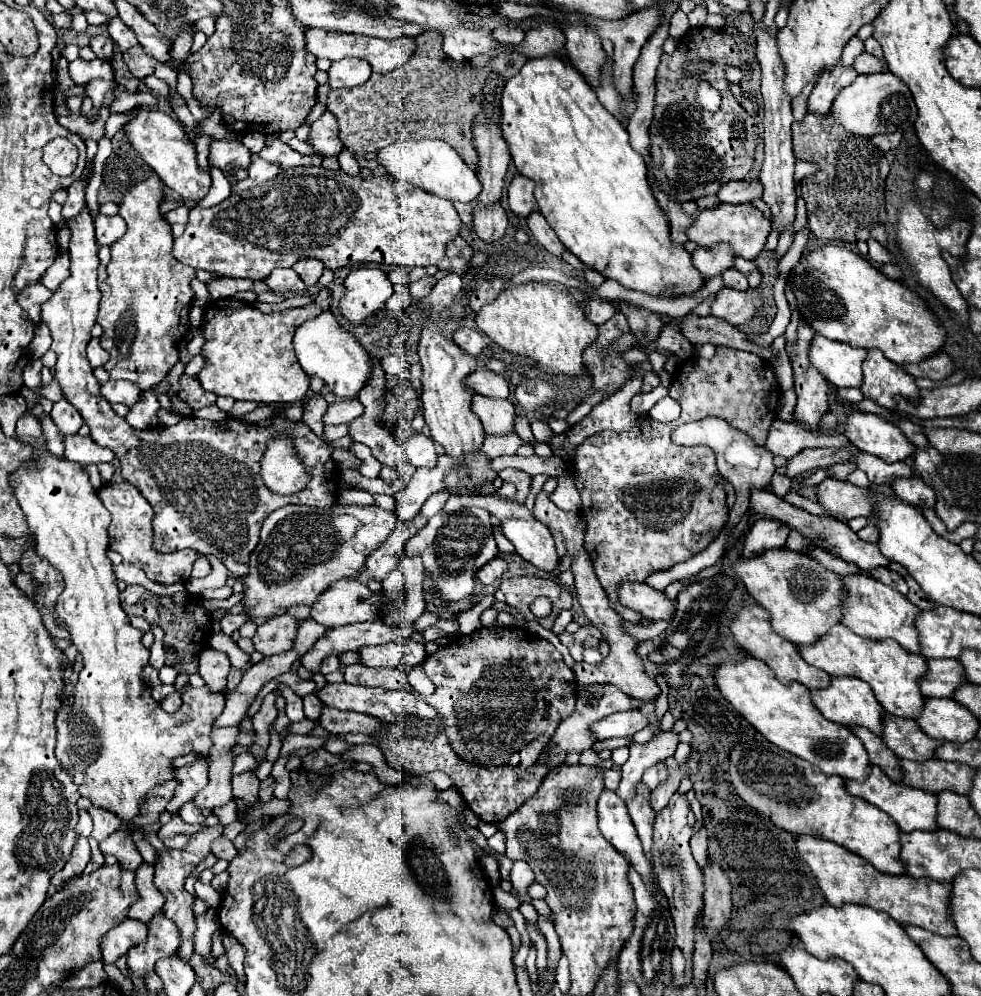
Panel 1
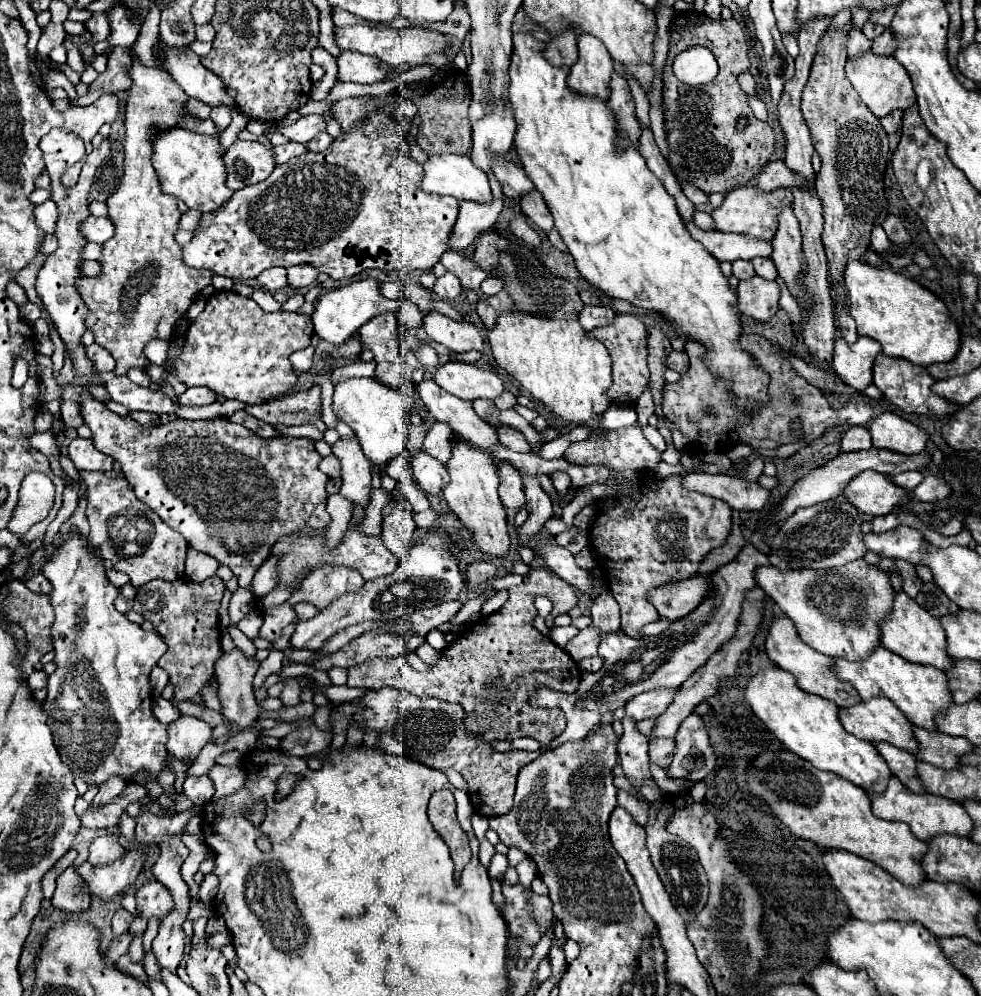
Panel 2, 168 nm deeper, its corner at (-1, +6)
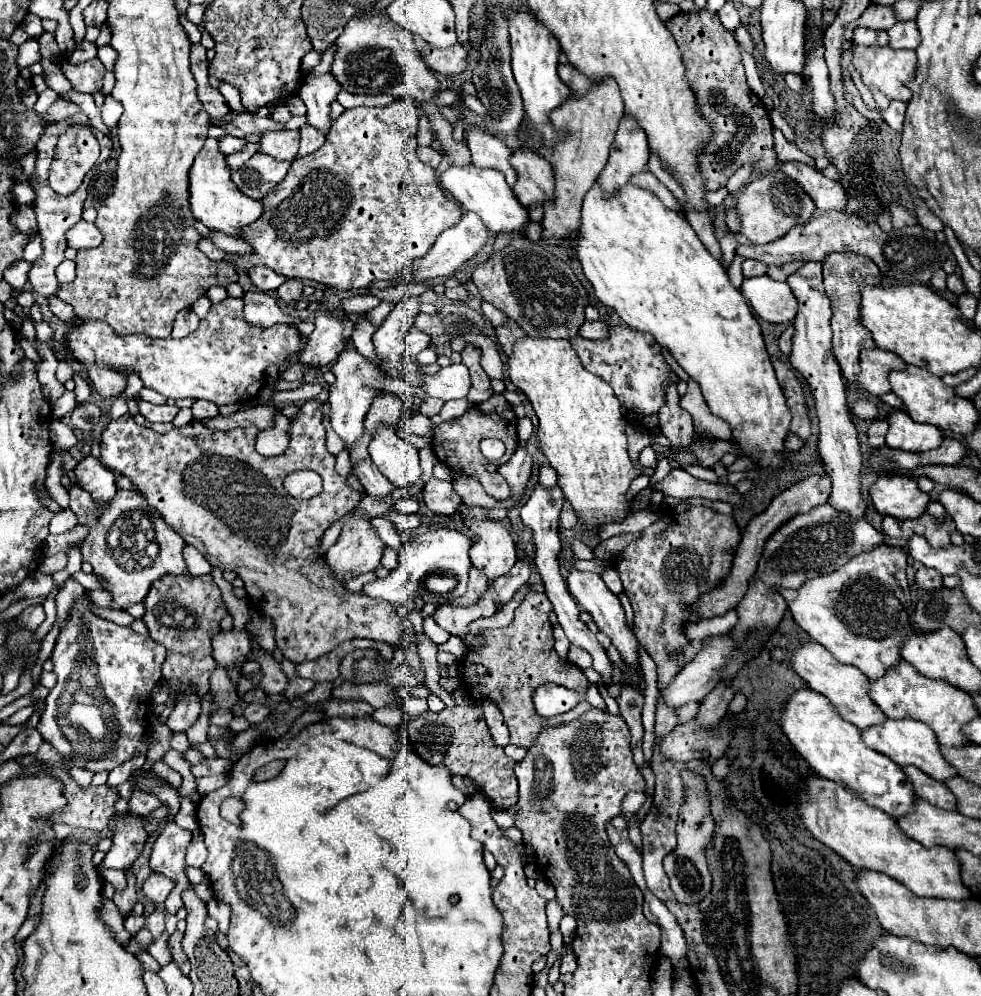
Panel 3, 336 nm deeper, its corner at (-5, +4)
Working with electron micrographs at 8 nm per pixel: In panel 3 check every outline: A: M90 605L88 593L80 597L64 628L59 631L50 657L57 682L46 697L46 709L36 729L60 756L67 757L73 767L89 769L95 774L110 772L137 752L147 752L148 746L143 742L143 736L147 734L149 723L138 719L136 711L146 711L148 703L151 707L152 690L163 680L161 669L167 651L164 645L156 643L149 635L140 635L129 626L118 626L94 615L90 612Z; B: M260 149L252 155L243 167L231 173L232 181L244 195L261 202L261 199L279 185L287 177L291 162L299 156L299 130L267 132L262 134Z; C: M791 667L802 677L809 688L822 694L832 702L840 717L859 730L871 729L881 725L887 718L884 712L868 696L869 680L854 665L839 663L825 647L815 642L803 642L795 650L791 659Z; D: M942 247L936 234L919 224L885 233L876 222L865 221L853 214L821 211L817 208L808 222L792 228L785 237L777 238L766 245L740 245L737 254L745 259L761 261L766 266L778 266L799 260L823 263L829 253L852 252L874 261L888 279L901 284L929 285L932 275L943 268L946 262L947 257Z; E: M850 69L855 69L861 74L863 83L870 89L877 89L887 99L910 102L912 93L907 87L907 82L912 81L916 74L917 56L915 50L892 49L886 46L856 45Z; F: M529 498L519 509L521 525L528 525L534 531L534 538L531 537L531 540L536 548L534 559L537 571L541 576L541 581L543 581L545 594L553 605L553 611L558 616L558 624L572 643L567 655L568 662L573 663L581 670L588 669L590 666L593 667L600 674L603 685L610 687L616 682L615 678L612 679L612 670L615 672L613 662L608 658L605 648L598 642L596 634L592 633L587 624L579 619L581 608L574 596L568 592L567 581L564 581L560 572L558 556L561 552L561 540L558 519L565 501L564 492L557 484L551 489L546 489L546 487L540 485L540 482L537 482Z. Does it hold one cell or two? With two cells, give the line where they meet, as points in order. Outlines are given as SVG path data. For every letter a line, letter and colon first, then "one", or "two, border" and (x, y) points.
A: one
B: two, border (258, 152), (267, 153), (277, 159), (291, 161)
C: one
D: one
E: one
F: two, border (572, 645), (581, 647), (590, 656), (591, 665)

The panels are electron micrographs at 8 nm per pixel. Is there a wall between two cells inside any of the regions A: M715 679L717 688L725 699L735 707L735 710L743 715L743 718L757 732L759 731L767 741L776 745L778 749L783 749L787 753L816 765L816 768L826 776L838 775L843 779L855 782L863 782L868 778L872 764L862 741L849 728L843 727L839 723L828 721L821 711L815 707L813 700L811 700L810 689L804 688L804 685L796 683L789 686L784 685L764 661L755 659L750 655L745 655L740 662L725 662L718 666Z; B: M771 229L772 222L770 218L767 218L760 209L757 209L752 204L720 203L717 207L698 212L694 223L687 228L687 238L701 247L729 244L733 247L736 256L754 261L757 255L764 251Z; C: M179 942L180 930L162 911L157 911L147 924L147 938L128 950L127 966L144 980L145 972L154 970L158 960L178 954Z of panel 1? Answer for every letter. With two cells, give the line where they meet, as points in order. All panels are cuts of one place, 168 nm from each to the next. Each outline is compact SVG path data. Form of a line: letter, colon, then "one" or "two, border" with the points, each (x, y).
A: one
B: one
C: one

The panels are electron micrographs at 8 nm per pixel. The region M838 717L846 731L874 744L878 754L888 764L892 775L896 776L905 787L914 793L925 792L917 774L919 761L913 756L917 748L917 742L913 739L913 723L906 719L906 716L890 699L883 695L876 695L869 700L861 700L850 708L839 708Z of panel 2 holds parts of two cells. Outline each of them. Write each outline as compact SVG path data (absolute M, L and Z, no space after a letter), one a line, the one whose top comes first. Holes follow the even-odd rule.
M883 695L873 696L869 700L861 700L850 708L839 708L838 717L844 729L860 739L870 741L872 744L884 741L889 745L905 749L910 754L916 751L917 742L913 739L913 723L910 723L902 711Z
M882 741L874 743L878 754L886 761L892 775L896 776L905 787L911 789L914 793L925 792L924 786L920 782L917 774L918 762L913 754L905 749L900 749L894 745Z

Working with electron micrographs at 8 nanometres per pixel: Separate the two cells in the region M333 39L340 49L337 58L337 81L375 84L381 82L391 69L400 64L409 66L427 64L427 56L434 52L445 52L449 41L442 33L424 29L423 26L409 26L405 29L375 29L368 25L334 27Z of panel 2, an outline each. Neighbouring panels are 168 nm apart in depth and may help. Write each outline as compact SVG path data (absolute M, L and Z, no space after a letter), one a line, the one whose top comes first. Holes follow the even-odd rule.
M352 25L344 27L334 27L333 39L342 51L356 51L358 53L372 55L377 57L380 63L388 65L395 69L400 64L409 64L409 66L427 64L427 56L434 52L445 52L449 41L442 33L424 29L423 26L409 26L405 29L375 29L368 25Z
M342 51L337 58L337 81L353 81L355 83L375 84L381 82L391 71L391 68L380 63L377 57L358 53L356 51Z

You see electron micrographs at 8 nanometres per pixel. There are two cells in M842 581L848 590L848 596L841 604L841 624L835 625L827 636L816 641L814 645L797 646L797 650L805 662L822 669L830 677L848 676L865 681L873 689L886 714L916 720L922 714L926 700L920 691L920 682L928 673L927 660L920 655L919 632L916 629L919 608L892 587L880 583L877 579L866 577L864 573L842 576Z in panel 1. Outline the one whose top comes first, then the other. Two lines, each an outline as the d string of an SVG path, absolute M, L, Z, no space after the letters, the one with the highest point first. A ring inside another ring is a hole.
M864 573L842 576L842 581L848 590L848 596L841 604L841 624L849 627L860 637L873 641L893 640L905 651L921 654L919 632L916 629L916 619L920 610L916 605L892 587L880 583L877 579L866 577Z
M840 624L814 645L797 646L797 650L805 662L822 669L830 677L848 676L865 681L873 689L886 714L909 720L916 720L922 714L926 697L920 691L920 682L928 673L927 660L920 654L905 651L896 641L866 639Z

